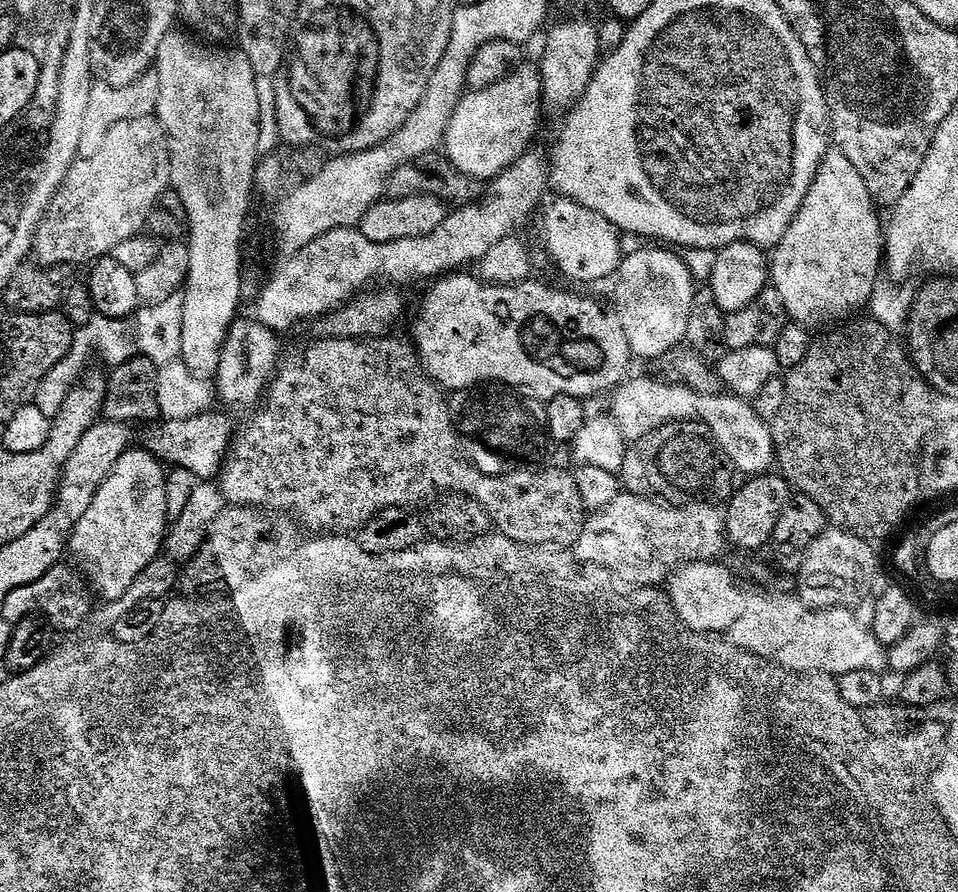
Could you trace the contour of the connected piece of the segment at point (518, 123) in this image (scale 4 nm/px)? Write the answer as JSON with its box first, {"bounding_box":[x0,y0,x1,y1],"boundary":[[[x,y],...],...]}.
{"bounding_box":[442,70,540,182],"boundary":[[[524,70],[517,71],[494,86],[472,92],[465,99],[468,118],[464,118],[463,111],[457,111],[442,144],[455,168],[481,181],[492,182],[529,151],[540,128],[540,120],[536,117],[538,80],[535,75],[532,76],[527,76]]]}

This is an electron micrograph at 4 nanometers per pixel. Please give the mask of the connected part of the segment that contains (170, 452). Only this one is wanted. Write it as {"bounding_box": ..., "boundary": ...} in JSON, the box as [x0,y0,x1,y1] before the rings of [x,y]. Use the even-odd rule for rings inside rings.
{"bounding_box":[143,410,234,481],"boundary":[[[211,410],[202,413],[200,416],[194,416],[189,420],[165,420],[151,425],[152,429],[144,436],[143,447],[151,452],[157,458],[163,458],[169,465],[177,468],[185,468],[196,475],[197,481],[212,481],[220,474],[229,455],[232,443],[234,441],[234,428],[232,432],[232,420],[224,412]]]}

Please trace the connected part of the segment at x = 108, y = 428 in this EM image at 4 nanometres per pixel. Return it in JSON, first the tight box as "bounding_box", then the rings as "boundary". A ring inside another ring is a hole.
{"bounding_box":[42,420,132,536],"boundary":[[[100,420],[83,434],[61,476],[53,507],[42,522],[43,527],[50,528],[52,535],[58,536],[64,531],[64,533],[71,531],[81,520],[82,515],[86,514],[86,510],[90,508],[90,504],[96,496],[97,489],[103,484],[117,461],[129,451],[132,440],[130,428],[127,423]],[[68,492],[84,492],[84,496],[78,497],[77,500],[68,500]]]}

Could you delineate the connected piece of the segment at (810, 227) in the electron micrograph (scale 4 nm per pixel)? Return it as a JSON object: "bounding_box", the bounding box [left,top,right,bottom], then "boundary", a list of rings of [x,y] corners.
{"bounding_box":[770,147,884,328],"boundary":[[[833,147],[821,162],[785,236],[775,245],[776,258],[773,257],[770,262],[771,283],[776,292],[782,294],[782,302],[795,323],[811,328],[810,326],[820,326],[827,320],[844,322],[855,317],[859,308],[869,307],[872,292],[878,283],[876,275],[880,272],[880,260],[882,264],[884,258],[882,220],[880,224],[880,216],[875,207],[877,205],[862,174],[854,168],[840,147]]]}

